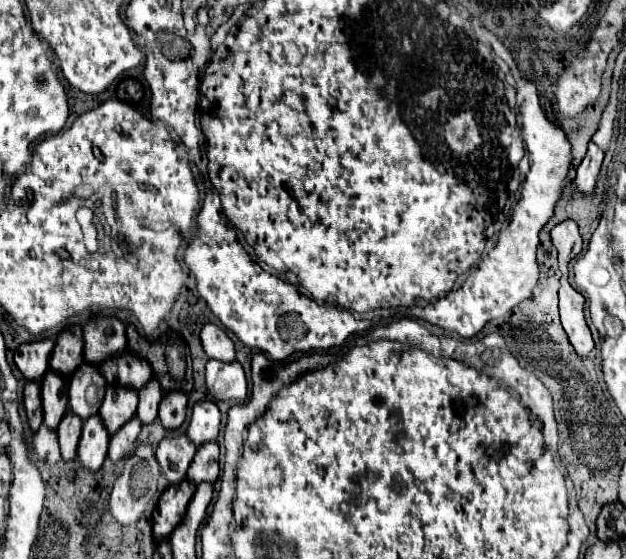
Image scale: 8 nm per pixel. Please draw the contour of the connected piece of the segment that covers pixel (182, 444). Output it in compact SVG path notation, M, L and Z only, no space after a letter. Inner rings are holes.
M187 435L165 437L159 441L155 453L161 465L161 471L169 483L181 483L181 479L185 479L187 467L191 465L195 451L197 447Z

